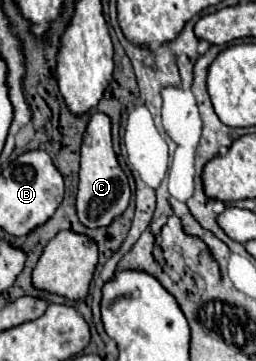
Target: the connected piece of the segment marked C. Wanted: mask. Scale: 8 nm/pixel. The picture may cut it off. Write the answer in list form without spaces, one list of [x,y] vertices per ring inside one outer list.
[[[95,111],[87,123],[83,145],[81,145],[81,171],[79,171],[79,193],[77,193],[77,215],[85,227],[105,227],[113,217],[121,215],[129,205],[129,183],[125,171],[119,167],[117,155],[111,141],[111,119],[109,115]]]

